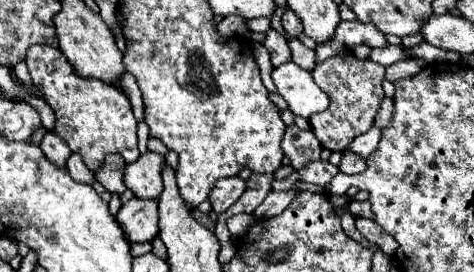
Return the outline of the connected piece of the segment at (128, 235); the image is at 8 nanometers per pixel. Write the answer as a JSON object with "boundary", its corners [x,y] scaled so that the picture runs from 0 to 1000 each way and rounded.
{"boundary":[[[276,728],[255,757],[247,816],[268,890],[314,890],[331,868],[331,735],[297,743]]]}

